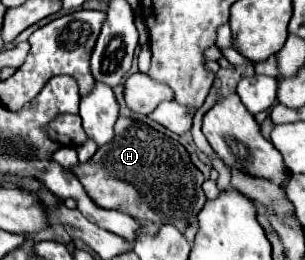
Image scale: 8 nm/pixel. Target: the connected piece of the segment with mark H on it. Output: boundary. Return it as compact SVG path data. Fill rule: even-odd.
M118 118L114 130L116 134L110 144L100 146L88 162L72 170L86 194L100 208L112 208L130 214L136 220L174 224L180 232L184 232L192 222L196 222L196 216L206 202L202 192L202 172L190 162L190 156L180 142L142 122Z

